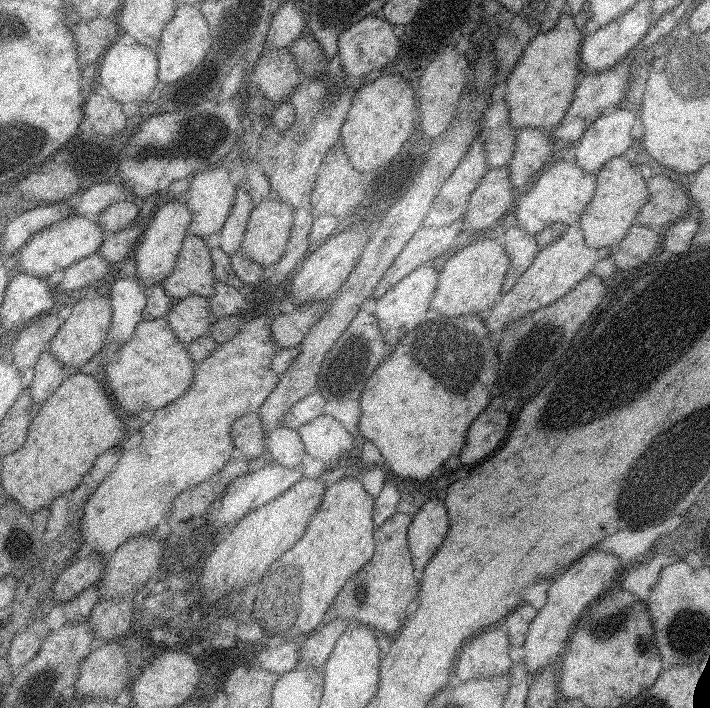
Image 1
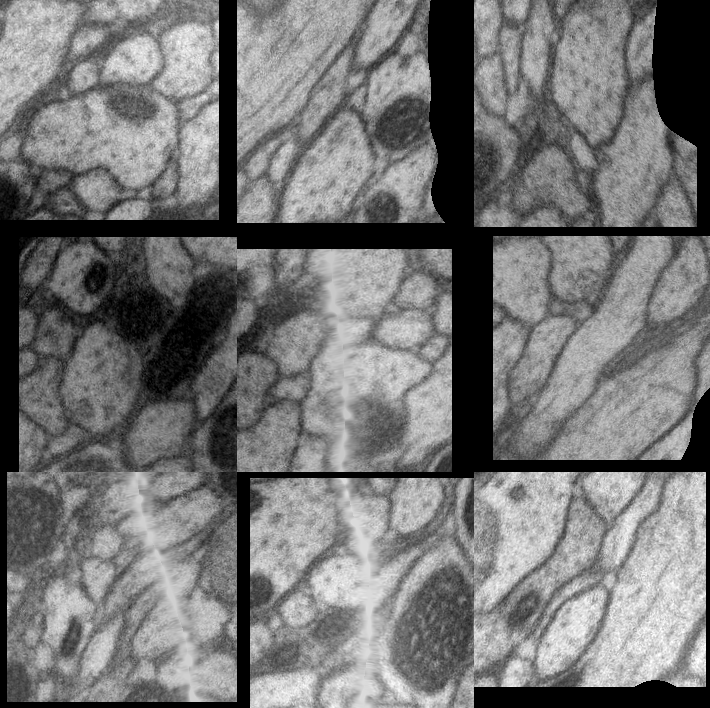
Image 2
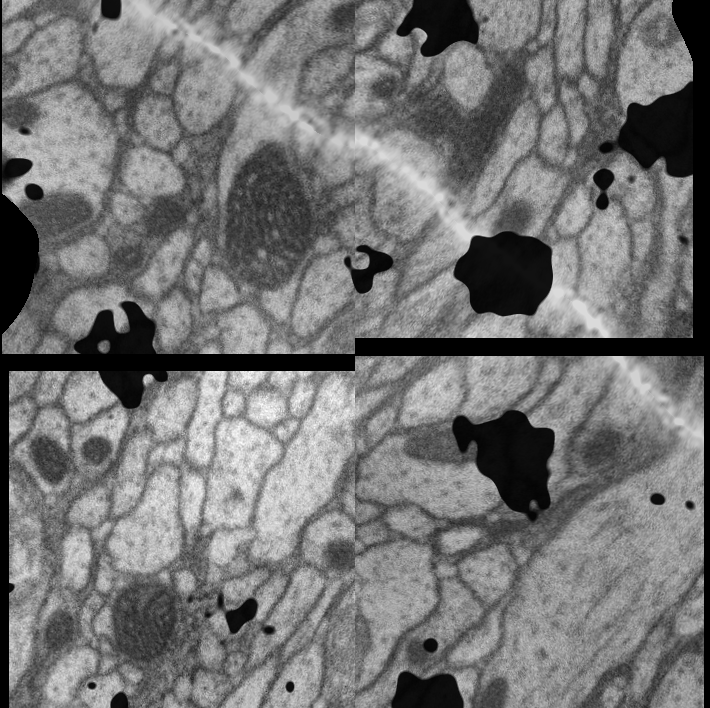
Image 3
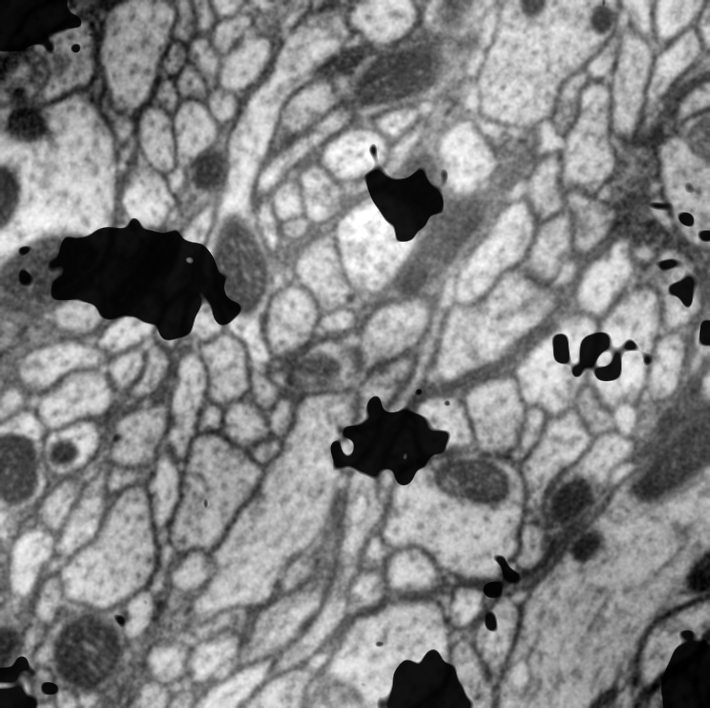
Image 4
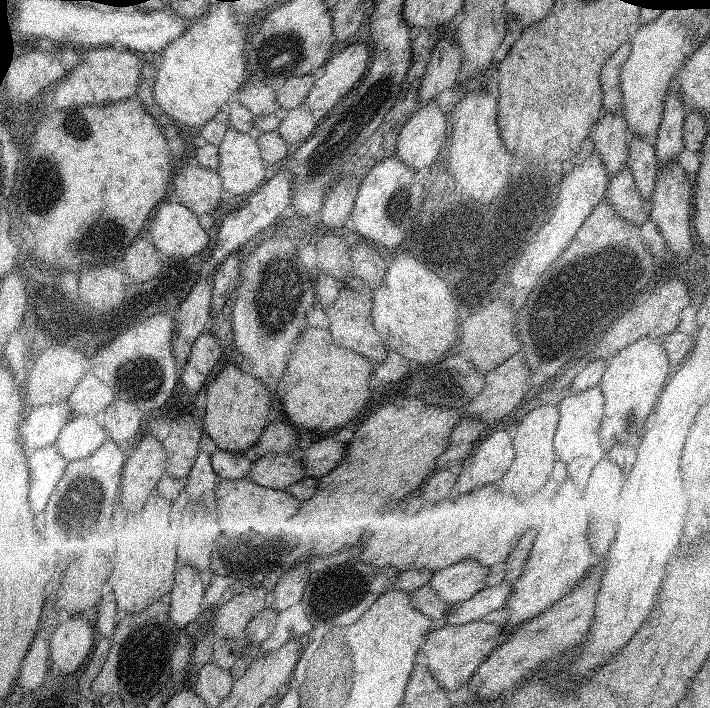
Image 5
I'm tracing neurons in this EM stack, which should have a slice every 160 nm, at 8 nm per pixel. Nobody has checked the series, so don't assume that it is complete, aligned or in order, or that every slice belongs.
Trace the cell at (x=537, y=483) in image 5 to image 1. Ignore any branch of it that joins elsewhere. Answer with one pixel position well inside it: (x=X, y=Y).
(x=472, y=277)

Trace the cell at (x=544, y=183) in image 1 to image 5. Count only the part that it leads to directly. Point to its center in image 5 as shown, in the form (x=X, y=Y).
(x=577, y=439)

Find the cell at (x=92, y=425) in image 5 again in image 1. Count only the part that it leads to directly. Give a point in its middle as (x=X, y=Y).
(x=59, y=246)

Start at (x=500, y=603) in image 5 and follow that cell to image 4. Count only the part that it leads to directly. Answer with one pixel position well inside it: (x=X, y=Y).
(x=468, y=605)

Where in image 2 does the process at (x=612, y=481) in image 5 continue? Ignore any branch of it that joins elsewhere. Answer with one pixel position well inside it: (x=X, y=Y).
(x=548, y=338)

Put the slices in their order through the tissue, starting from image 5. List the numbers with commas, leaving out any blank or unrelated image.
5, 2, 3, 4, 1

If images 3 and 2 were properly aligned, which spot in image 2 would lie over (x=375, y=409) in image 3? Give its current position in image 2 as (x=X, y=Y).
(x=72, y=57)

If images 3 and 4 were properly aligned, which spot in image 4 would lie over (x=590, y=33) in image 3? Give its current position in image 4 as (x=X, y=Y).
(x=629, y=129)

